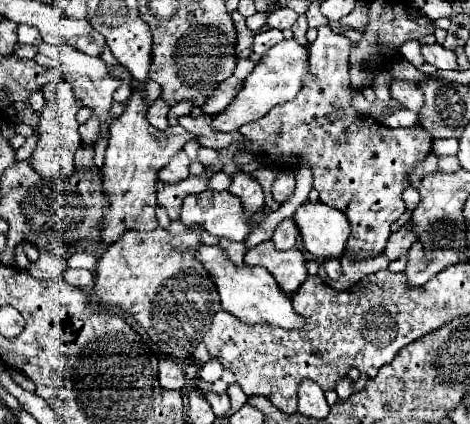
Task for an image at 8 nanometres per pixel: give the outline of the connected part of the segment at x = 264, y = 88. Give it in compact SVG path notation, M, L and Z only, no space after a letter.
M284 39L282 43L268 49L264 53L264 57L260 59L260 63L256 63L256 69L250 73L250 77L246 77L238 97L230 103L230 107L226 111L222 111L214 117L212 127L218 131L238 131L242 125L246 125L258 117L264 117L274 105L292 101L300 93L302 79L310 69L306 51L308 51L306 45L300 45L296 39Z

